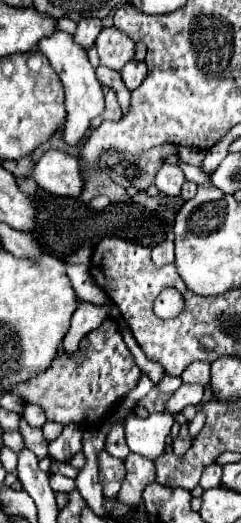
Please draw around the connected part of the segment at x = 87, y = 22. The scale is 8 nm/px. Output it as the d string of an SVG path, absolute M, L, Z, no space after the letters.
M86 17L78 23L78 29L74 33L74 41L82 47L82 49L92 49L94 43L96 43L96 37L102 29L102 21L100 19L94 19L94 17Z

